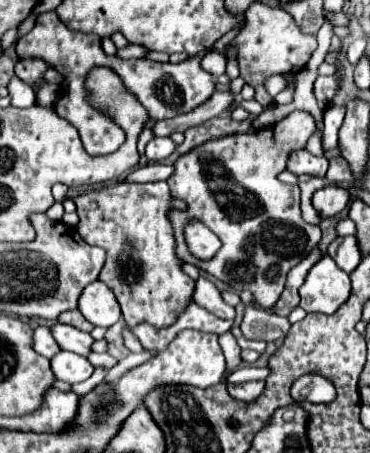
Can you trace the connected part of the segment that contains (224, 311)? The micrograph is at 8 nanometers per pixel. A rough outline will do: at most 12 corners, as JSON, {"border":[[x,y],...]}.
{"border":[[204,277],[196,281],[194,303],[220,319],[232,319],[232,307]]}

